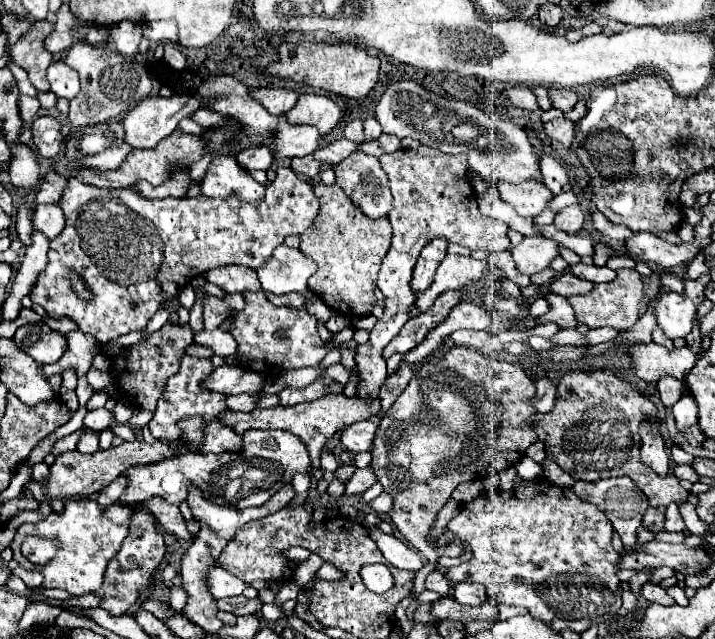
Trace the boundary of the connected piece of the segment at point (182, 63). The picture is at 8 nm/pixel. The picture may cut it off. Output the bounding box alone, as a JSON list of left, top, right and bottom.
[164,43,186,71]

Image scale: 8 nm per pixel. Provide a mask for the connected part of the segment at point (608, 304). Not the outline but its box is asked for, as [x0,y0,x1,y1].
[568,269,644,329]

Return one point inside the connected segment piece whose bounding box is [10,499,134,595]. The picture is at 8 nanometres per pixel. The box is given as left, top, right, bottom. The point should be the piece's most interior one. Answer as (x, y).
(90, 535)

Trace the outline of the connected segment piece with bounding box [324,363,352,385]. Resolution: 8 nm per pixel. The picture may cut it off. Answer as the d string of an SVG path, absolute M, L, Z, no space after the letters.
M336 363L336 365L330 365L330 367L324 371L324 377L332 377L332 379L340 381L342 385L346 385L346 379L350 379L352 375L346 373L346 369L344 369L342 363Z

